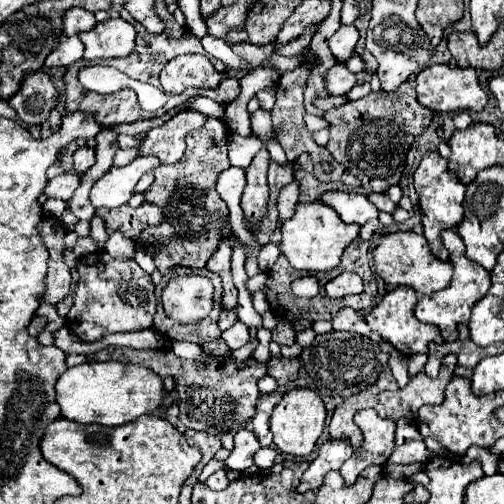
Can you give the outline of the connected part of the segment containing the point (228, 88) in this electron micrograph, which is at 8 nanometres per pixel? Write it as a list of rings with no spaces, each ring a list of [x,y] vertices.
[[[224,78],[220,80],[220,84],[214,90],[214,100],[220,104],[228,104],[232,102],[236,96],[240,94],[240,84],[236,78]]]

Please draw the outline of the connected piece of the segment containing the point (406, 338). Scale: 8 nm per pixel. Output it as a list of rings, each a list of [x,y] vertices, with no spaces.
[[[394,288],[390,290],[382,300],[380,304],[376,304],[368,314],[366,314],[366,322],[368,326],[378,332],[382,336],[382,340],[386,340],[388,344],[392,344],[398,352],[406,354],[406,356],[412,356],[412,354],[426,354],[428,352],[428,344],[430,342],[438,342],[442,344],[442,336],[440,336],[440,330],[434,326],[434,324],[424,324],[420,322],[416,316],[414,316],[414,306],[418,302],[418,296],[416,292],[412,292],[412,288]]]

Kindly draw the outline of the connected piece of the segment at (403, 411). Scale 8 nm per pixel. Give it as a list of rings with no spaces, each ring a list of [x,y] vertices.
[[[448,354],[442,360],[442,368],[438,378],[428,378],[424,372],[410,378],[410,382],[396,392],[382,392],[378,396],[376,412],[384,418],[408,418],[416,420],[420,406],[424,404],[440,404],[444,400],[444,388],[454,376],[456,356]]]

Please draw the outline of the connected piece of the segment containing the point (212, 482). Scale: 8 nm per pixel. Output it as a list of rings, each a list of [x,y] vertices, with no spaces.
[[[218,470],[218,472],[214,472],[214,474],[206,480],[206,484],[208,484],[212,490],[222,490],[224,486],[228,486],[226,470]]]

